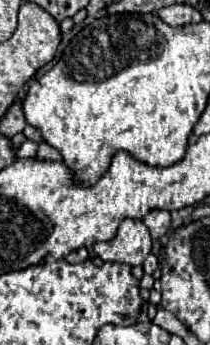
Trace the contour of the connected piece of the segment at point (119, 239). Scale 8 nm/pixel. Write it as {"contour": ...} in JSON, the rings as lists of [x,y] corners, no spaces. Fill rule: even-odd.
{"contour":[[[125,218],[113,240],[99,242],[93,246],[101,260],[121,262],[127,266],[139,266],[151,252],[151,236],[143,220]]]}

